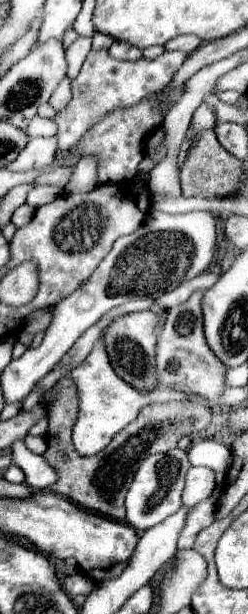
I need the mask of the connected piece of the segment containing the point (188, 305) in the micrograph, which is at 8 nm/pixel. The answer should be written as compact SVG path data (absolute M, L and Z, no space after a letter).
M195 290L187 302L169 310L169 338L163 338L157 354L157 374L171 384L181 386L189 394L199 394L211 402L225 390L225 366L209 350L203 334L203 316L201 316L201 298L203 290Z

